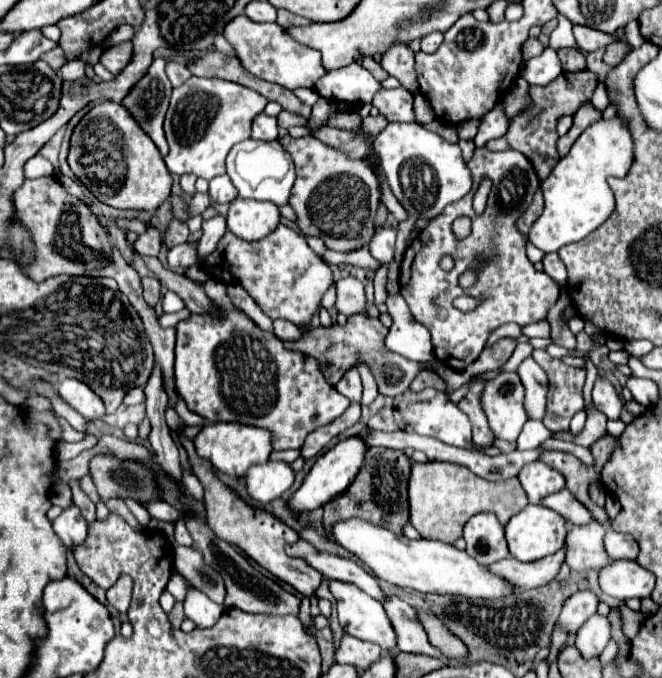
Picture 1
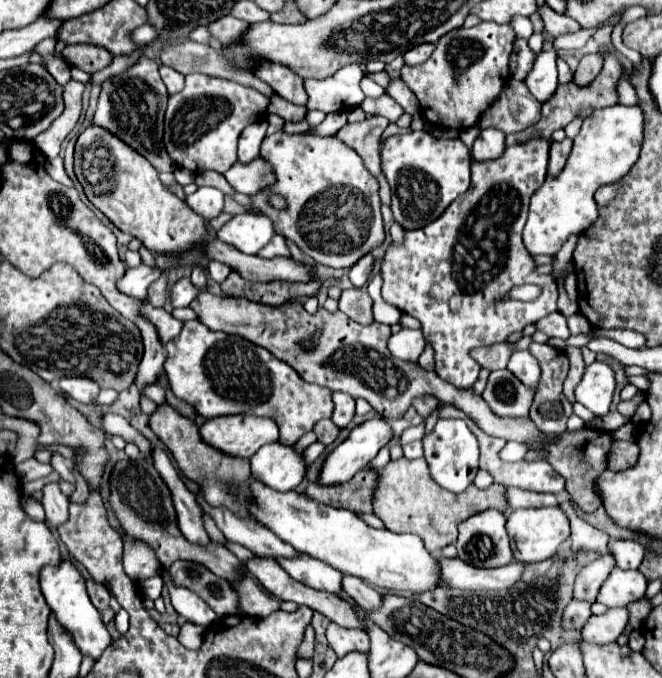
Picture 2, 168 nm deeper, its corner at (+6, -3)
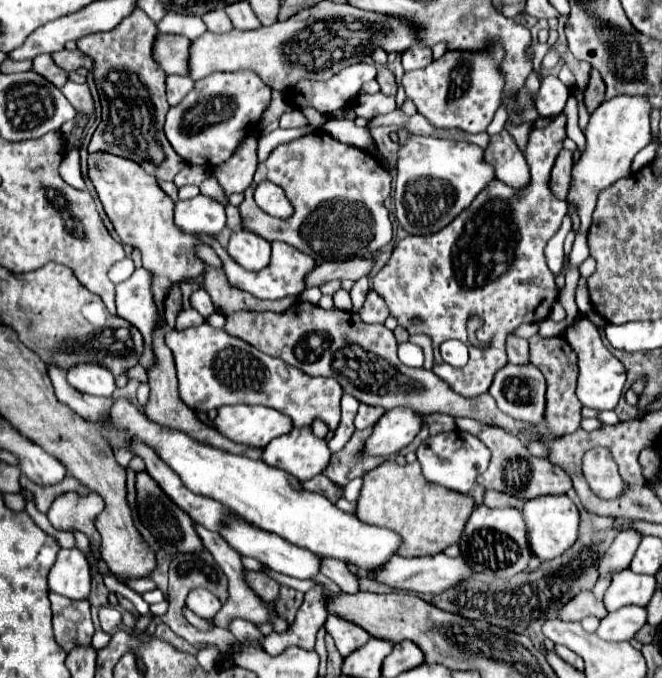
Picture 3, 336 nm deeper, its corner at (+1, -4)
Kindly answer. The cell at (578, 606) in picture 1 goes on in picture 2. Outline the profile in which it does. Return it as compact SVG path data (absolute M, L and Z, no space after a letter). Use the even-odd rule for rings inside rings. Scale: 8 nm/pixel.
M603 554L599 556L595 562L591 562L589 566L585 566L577 580L575 580L575 590L573 590L573 598L575 600L583 600L593 604L597 598L597 592L603 584L603 580L609 576L609 572L615 568L615 560L611 554Z

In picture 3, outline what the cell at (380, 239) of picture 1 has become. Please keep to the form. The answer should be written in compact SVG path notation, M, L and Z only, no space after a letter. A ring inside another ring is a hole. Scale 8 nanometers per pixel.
M368 277L358 279L358 281L354 283L354 287L352 287L352 291L350 291L350 297L352 297L352 311L354 311L354 313L360 311L360 307L362 307L362 303L364 303L364 297L366 297L368 289L370 289Z

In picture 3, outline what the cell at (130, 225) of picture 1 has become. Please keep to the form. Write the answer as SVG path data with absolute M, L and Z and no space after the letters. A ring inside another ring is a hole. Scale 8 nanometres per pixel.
M172 287L170 295L166 297L166 303L164 303L164 321L166 321L166 327L168 329L174 329L176 315L180 313L180 309L182 309L182 293L180 293L180 287Z

